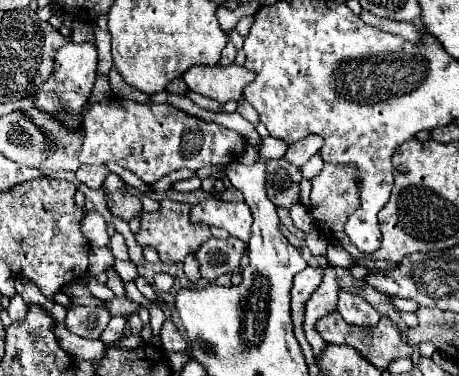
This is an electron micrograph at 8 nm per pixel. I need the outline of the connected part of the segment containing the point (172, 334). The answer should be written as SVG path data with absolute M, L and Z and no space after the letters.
M169 319L161 327L161 341L163 341L163 347L167 353L169 351L179 351L179 353L187 351L187 341L181 337L177 327Z

